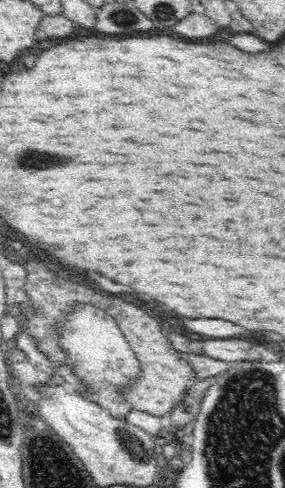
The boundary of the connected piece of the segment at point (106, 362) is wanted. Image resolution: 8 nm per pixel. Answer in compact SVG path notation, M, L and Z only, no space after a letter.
M87 305L87 307L81 307L77 313L69 315L69 319L59 323L57 328L61 334L61 346L67 350L69 358L71 358L71 368L98 393L81 394L87 396L87 399L95 401L100 408L105 409L113 417L123 419L123 415L133 410L133 407L123 403L123 397L115 391L115 387L125 385L127 381L135 379L139 375L139 363L137 363L127 339L119 331L115 319L109 317L101 309Z

